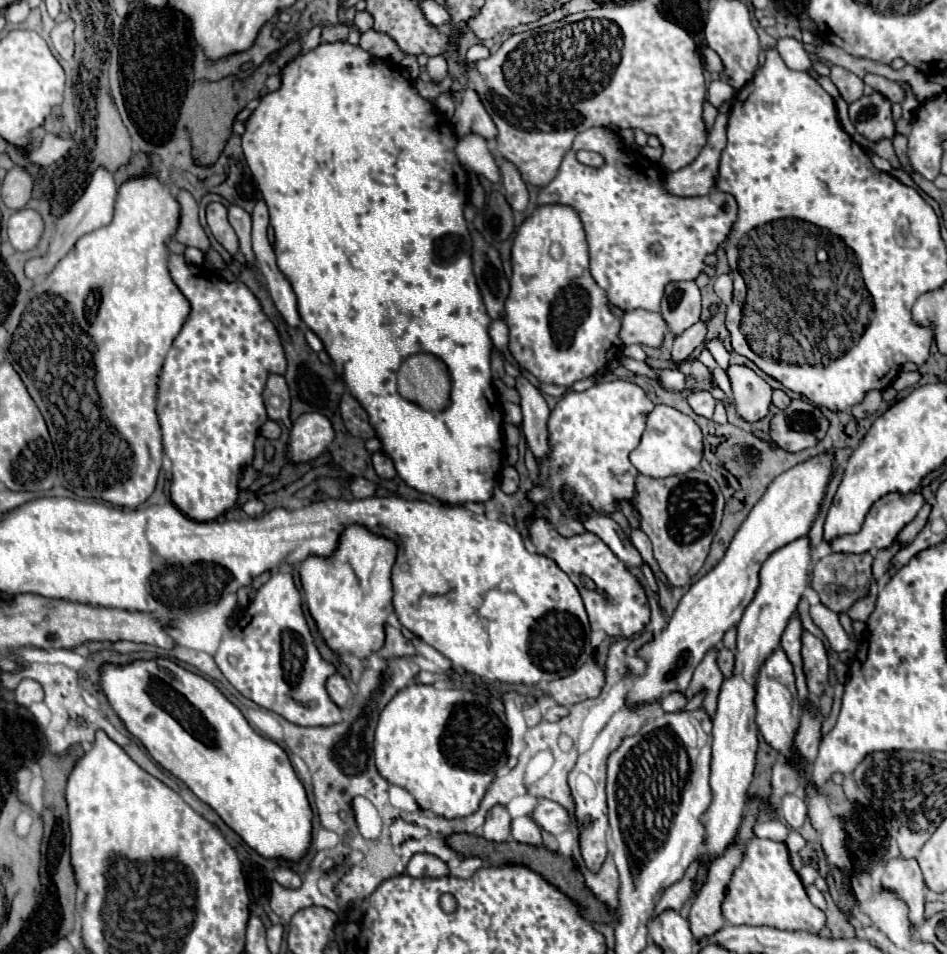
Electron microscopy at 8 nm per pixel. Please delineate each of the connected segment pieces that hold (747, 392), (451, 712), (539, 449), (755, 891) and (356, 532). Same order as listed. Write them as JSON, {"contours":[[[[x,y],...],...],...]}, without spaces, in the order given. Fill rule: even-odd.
{"contours":[[[[731,364],[725,372],[733,388],[733,402],[739,418],[745,422],[765,418],[771,404],[771,386],[747,366]]],[[[411,684],[399,690],[381,712],[375,732],[373,753],[379,774],[411,792],[423,810],[445,818],[469,816],[477,810],[487,786],[491,784],[499,758],[505,760],[509,730],[501,702],[489,700],[463,688],[435,688],[431,684]]],[[[517,376],[517,390],[521,394],[521,408],[523,408],[523,436],[535,458],[543,458],[549,452],[547,402],[541,390],[537,390],[525,376]]],[[[773,840],[745,842],[743,860],[735,868],[731,882],[727,884],[727,894],[721,904],[721,912],[729,924],[771,926],[787,932],[805,930],[811,934],[819,934],[825,926],[825,914],[811,904],[799,874],[791,866],[785,842]]],[[[361,526],[345,530],[337,554],[325,562],[325,558],[307,558],[301,568],[301,584],[305,592],[307,608],[317,624],[325,644],[337,654],[351,654],[357,658],[369,658],[385,642],[385,620],[393,612],[391,568],[395,562],[397,546],[387,538],[377,538]]]]}

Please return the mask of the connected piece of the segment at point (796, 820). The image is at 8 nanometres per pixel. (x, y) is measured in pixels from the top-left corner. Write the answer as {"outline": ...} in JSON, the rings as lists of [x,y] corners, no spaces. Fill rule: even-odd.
{"outline":[[[785,794],[779,806],[779,816],[791,826],[791,828],[801,828],[807,816],[807,804],[805,798],[799,794]]]}

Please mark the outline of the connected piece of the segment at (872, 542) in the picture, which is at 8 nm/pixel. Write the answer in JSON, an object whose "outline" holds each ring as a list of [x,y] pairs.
{"outline":[[[911,492],[911,494],[887,494],[881,500],[877,500],[871,510],[865,516],[863,528],[857,534],[847,534],[847,536],[839,536],[831,540],[831,550],[833,552],[851,552],[851,554],[863,554],[869,552],[873,548],[885,548],[893,544],[893,538],[901,532],[901,528],[911,522],[915,518],[915,514],[921,510],[925,498],[919,492]]]}

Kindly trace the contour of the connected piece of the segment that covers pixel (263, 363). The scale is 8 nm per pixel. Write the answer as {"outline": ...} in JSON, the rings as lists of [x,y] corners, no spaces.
{"outline":[[[169,254],[167,262],[173,282],[191,304],[191,312],[161,370],[157,416],[163,430],[165,454],[173,462],[171,500],[189,518],[207,522],[233,508],[237,502],[239,474],[253,462],[253,442],[259,428],[267,422],[261,392],[267,374],[285,374],[285,354],[273,322],[263,314],[259,300],[241,280],[221,280],[205,266],[187,264],[179,254]]]}

